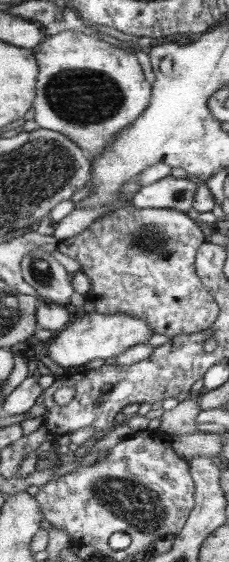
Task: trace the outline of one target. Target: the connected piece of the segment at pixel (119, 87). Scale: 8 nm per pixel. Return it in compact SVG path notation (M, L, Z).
M66 30L47 36L35 49L40 64L40 76L37 77L37 97L34 102L34 120L40 128L61 131L73 139L78 146L88 150L93 160L102 154L126 126L137 121L150 105L150 88L141 64L136 56L124 52L105 41L86 35L80 31Z

